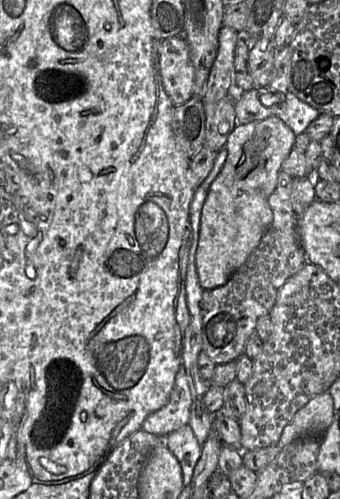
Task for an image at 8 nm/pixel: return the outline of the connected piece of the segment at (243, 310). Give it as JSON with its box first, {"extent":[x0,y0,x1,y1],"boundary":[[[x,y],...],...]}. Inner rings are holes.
{"extent":[201,171,307,365],"boundary":[[[283,171],[279,172],[276,188],[268,197],[273,221],[258,246],[231,275],[226,284],[203,290],[201,299],[202,351],[216,365],[236,360],[245,353],[247,340],[256,332],[258,319],[269,315],[276,302],[279,289],[307,262],[299,237],[298,216],[291,202],[293,182],[294,177]]]}

